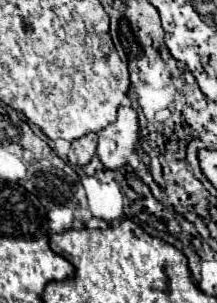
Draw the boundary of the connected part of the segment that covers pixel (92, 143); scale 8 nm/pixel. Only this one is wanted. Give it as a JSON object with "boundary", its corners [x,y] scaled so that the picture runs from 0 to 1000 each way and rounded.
{"boundary":[[[401,439],[392,452],[346,459],[327,472],[327,498],[309,512],[318,518],[318,538],[327,545],[364,545],[364,551],[401,545],[429,525],[438,492],[447,492],[447,446],[438,439]]]}

